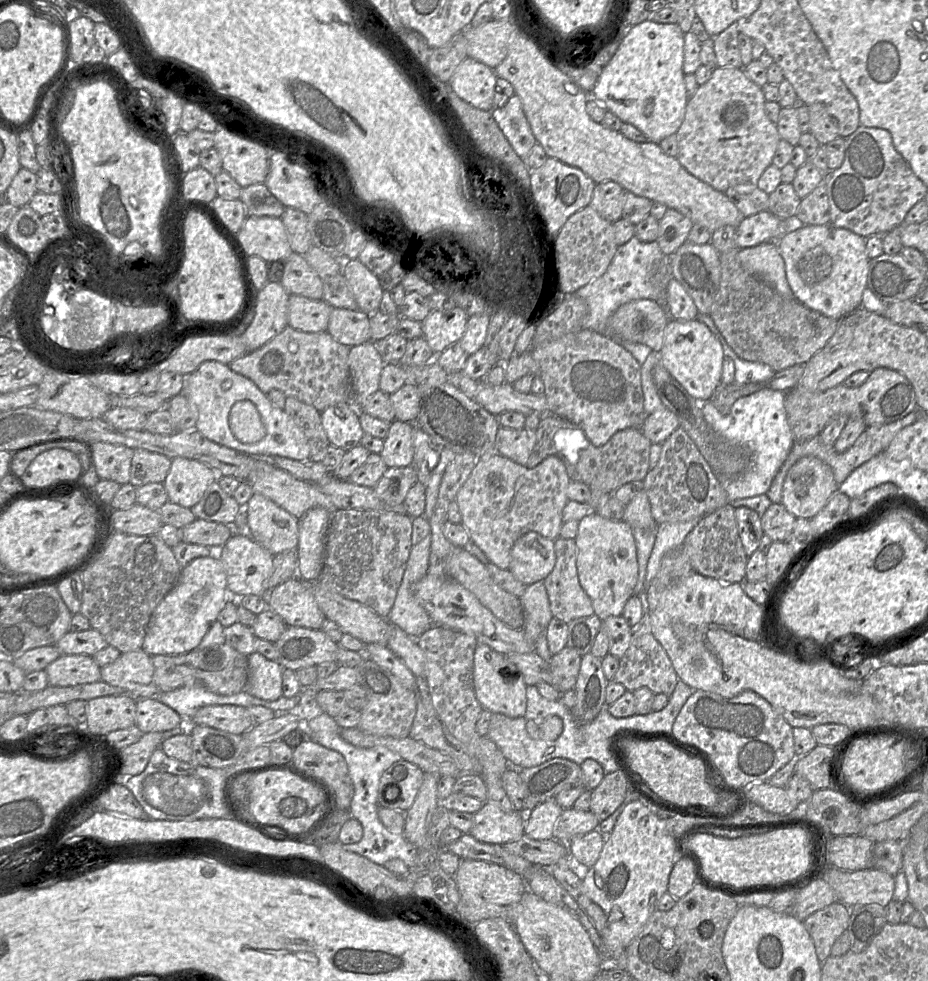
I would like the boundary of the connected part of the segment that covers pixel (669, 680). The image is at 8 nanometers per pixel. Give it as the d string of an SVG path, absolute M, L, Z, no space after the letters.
M643 620L633 628L630 645L619 659L619 667L612 681L622 684L626 690L635 691L641 687L649 688L655 695L663 693L670 697L676 687L678 676L672 662L662 645L653 636L649 623Z

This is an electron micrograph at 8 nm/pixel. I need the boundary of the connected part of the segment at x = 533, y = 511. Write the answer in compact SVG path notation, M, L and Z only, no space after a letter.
M494 452L480 458L456 495L461 523L471 543L484 552L489 562L508 569L511 549L522 535L536 532L553 541L559 538L570 481L563 461L556 456L548 456L530 469Z

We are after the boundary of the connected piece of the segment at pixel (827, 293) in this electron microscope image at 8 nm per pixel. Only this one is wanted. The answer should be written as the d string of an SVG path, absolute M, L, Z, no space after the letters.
M795 224L777 241L777 247L785 263L786 278L794 299L826 317L841 320L861 307L862 294L867 287L869 257L865 238L844 228L827 225Z

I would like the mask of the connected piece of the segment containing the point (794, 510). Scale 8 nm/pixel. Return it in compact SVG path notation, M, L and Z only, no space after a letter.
M806 456L787 472L781 504L795 518L811 519L838 489L831 467L816 457Z

